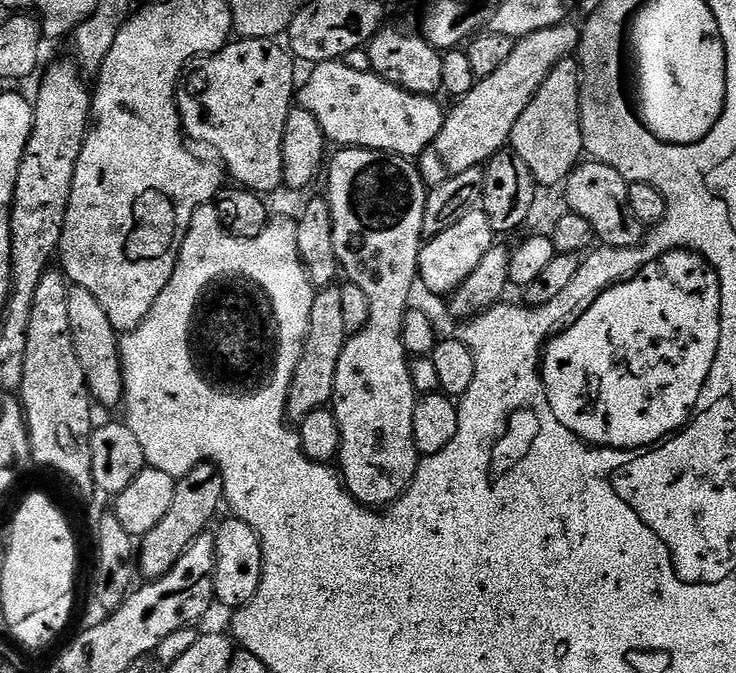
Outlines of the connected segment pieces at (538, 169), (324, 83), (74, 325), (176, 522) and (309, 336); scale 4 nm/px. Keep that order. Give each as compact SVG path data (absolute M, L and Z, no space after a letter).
M575 59L558 61L554 70L550 70L546 82L542 82L538 94L534 94L530 106L526 106L526 110L522 110L522 118L518 118L518 122L514 122L510 141L511 151L516 152L518 158L522 158L522 162L526 162L526 166L530 166L530 174L541 189L552 188L555 184L556 187L563 185L564 181L568 179L568 175L576 169L577 164L581 163L582 157L585 155L582 126L580 125L581 75L582 69Z
M331 60L315 65L311 69L308 81L303 81L298 92L299 107L310 110L322 126L324 139L340 148L369 148L375 152L390 152L394 156L418 158L438 138L444 125L446 108L439 104L436 96L423 96L402 90L386 82L375 72L350 70L343 60Z
M69 287L66 307L70 313L70 334L74 342L74 350L78 354L78 362L82 366L82 374L88 383L88 394L97 405L112 408L124 399L124 375L120 361L120 336L116 327L106 318L106 310L102 310L98 298L82 288Z
M200 464L190 474L181 477L175 488L174 506L170 508L169 514L162 518L140 542L138 554L138 572L145 581L155 580L165 576L178 562L178 558L185 550L200 537L201 533L209 529L212 518L217 514L218 508L222 506L224 497L224 483L222 476L214 464Z
M333 286L319 289L314 298L314 306L310 306L310 330L306 334L302 358L298 360L298 370L294 370L294 378L288 391L286 416L289 421L304 420L306 414L314 414L314 410L325 407L331 401L338 358L342 358L342 350L348 337L340 288Z

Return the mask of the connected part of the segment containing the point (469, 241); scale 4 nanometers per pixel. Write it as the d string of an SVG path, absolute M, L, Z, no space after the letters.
M477 210L466 214L450 230L442 230L442 234L431 237L420 249L420 270L418 273L419 283L424 283L424 288L428 292L433 292L436 296L447 297L478 270L478 262L486 258L486 254L494 246L494 233L486 214L482 210Z

